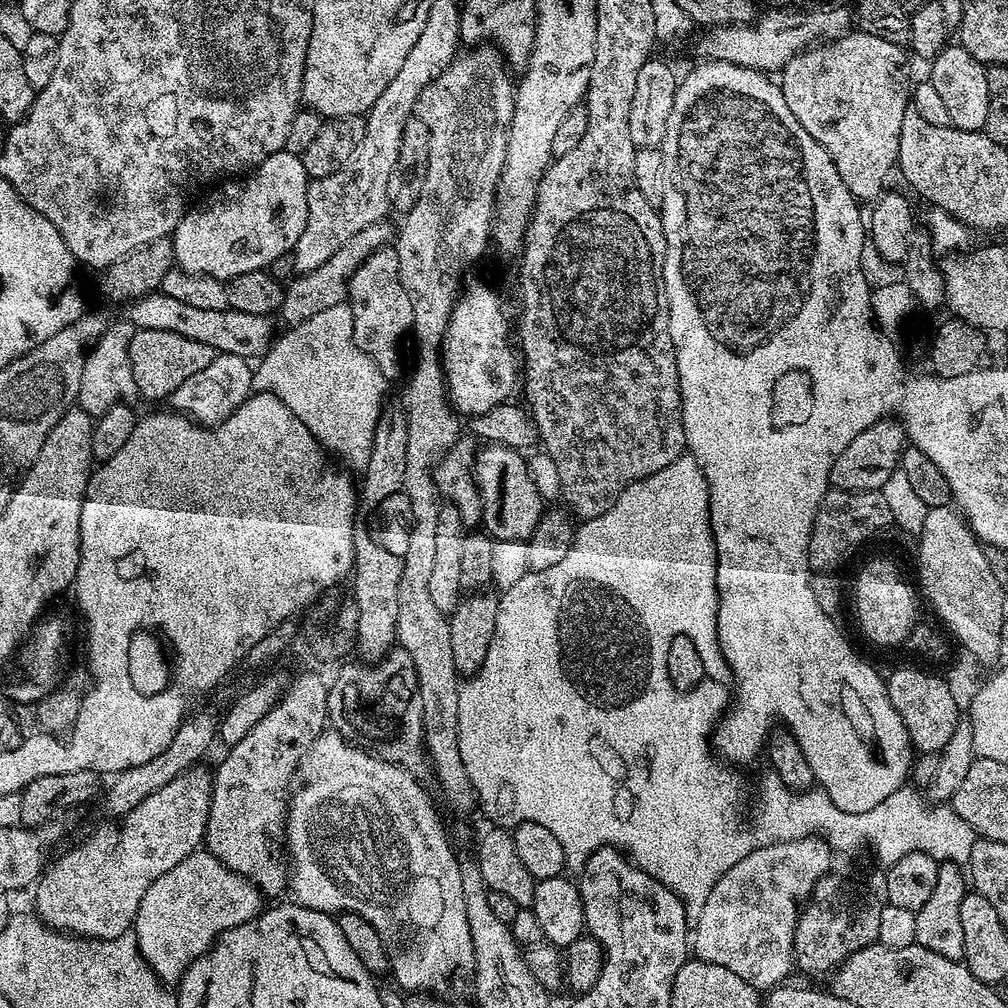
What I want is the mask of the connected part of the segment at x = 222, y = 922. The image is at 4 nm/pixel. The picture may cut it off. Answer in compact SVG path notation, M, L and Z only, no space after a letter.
M197 850L191 856L182 858L182 862L174 866L174 870L166 870L166 874L154 881L146 894L142 894L142 902L134 921L134 935L142 958L165 985L172 986L180 981L184 977L184 971L212 947L221 932L230 930L245 920L243 906L232 904L232 880L234 881L233 872L221 864L218 858L214 858L207 850Z

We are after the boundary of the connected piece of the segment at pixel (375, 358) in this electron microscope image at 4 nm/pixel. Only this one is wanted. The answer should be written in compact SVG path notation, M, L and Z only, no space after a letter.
M385 246L365 258L348 280L346 303L354 314L354 338L359 348L378 366L385 378L400 372L400 343L412 331L410 298L402 290L395 247Z

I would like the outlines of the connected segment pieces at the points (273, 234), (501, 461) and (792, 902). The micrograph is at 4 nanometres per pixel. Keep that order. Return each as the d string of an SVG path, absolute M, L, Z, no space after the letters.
M281 150L243 178L221 183L200 212L195 206L185 211L171 234L179 271L196 272L196 256L244 256L239 271L258 272L272 260L291 253L302 230L306 230L308 181L303 159Z
M485 443L484 449L476 452L476 487L484 504L483 523L496 540L523 540L527 542L534 534L541 516L546 511L534 486L528 461L517 449L504 444Z
M819 835L780 840L765 848L755 848L742 862L730 866L714 886L702 914L694 922L694 956L708 964L726 966L734 970L738 978L750 982L750 986L761 990L771 990L787 981L794 972L794 930L798 915L798 902L807 900L812 888L823 876L829 875L833 849L827 840Z

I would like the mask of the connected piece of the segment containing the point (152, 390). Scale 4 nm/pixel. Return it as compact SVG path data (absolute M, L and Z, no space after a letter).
M138 328L136 333L130 338L130 370L134 374L134 382L136 383L136 391L141 397L145 396L148 400L160 400L171 397L174 390L178 390L178 386L182 386L182 382L186 382L186 378L190 378L194 374L198 374L198 370L206 370L206 366L210 366L213 358L213 351L210 346L206 346L202 342L194 342L194 338L182 338L182 334L174 334L170 330L150 330L149 328Z

